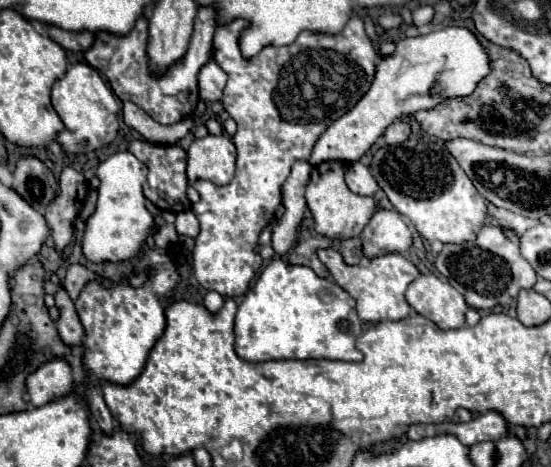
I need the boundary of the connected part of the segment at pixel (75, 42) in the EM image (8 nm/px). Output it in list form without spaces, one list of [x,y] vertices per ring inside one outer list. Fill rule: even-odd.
[[[47,26],[45,34],[55,40],[61,48],[71,50],[71,52],[87,52],[93,46],[95,36],[91,32],[67,32],[55,26]]]

